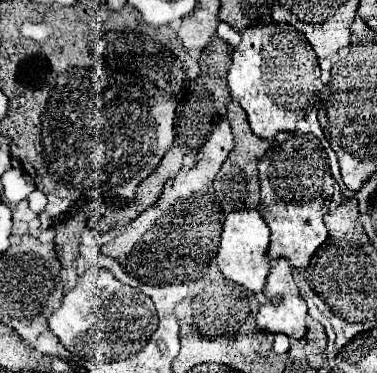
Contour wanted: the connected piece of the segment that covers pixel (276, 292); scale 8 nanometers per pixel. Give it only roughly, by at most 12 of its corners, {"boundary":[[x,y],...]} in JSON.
{"boundary":[[287,259],[273,263],[257,325],[303,339],[307,303]]}

